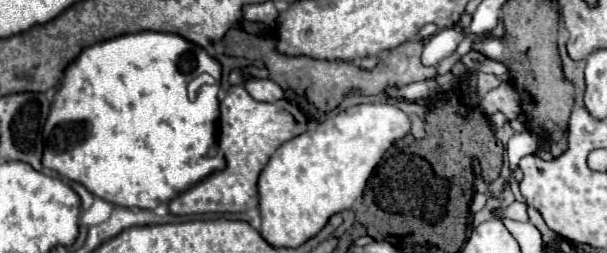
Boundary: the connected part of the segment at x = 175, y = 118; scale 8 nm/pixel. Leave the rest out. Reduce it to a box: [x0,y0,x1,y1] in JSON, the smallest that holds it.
[42,34,226,210]

